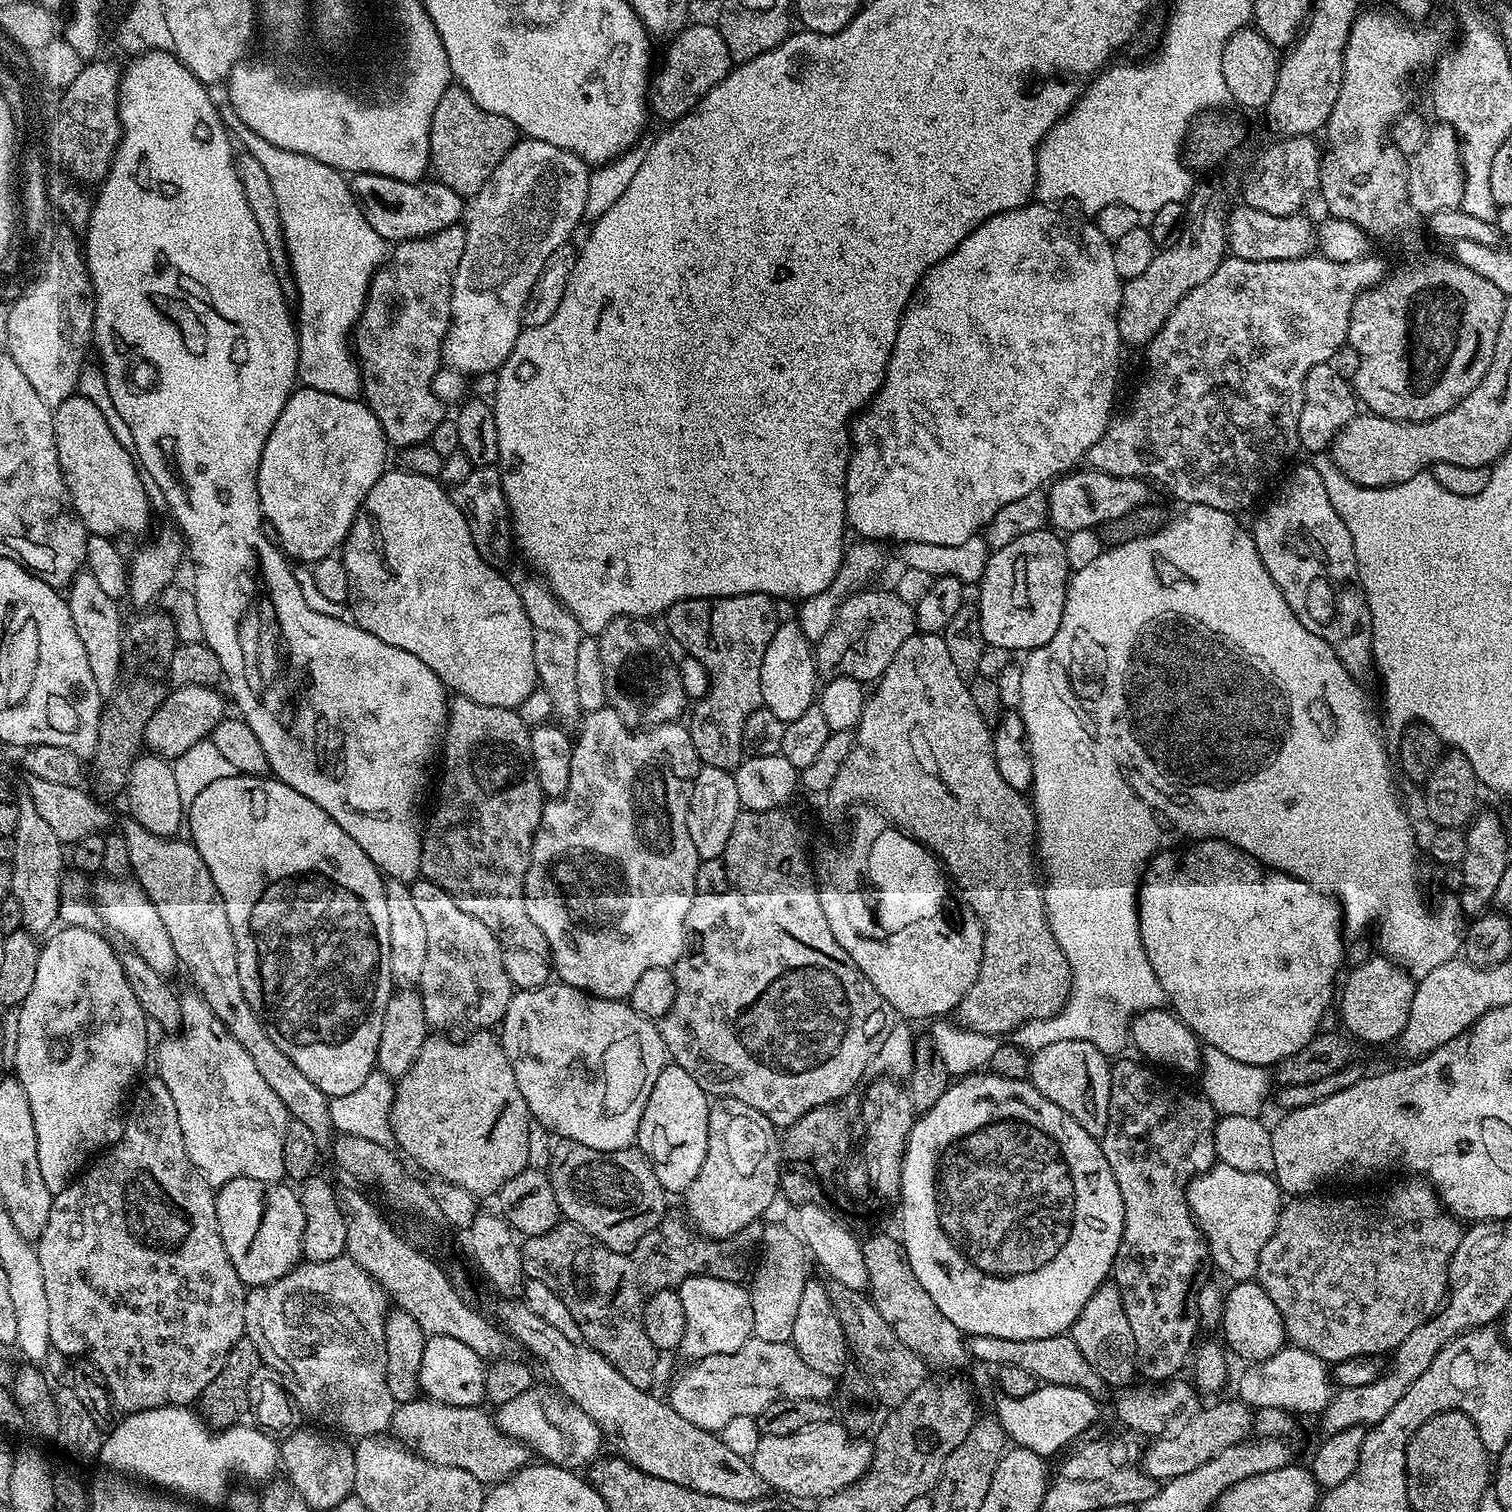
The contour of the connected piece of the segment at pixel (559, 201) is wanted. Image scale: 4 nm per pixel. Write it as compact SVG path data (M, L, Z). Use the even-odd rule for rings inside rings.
M520 138L506 158L498 162L482 190L471 197L466 208L466 250L452 283L452 324L442 349L442 360L447 367L480 376L483 372L495 373L510 358L510 350L514 350L514 342L522 331L520 319L534 282L542 274L550 254L573 239L572 231L584 217L589 171L589 165L570 150L550 146L550 142Z

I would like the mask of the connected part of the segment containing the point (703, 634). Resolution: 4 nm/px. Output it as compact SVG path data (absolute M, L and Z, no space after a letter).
M755 592L717 596L711 600L683 600L668 608L667 635L672 635L712 679L708 693L692 712L692 724L687 725L701 765L732 770L745 755L742 726L746 726L746 718L763 705L759 668L778 625L772 604L775 604L773 597Z

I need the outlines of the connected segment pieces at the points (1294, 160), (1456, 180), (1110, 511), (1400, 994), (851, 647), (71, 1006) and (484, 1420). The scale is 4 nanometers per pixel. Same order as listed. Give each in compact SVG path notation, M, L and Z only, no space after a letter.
M1290 136L1277 139L1260 156L1260 161L1252 168L1252 177L1244 184L1243 203L1254 210L1266 210L1266 214L1279 216L1294 216L1308 200L1308 195L1315 193L1320 186L1321 149L1316 149L1315 139L1312 136Z
M1437 123L1429 127L1428 137L1408 162L1408 193L1413 213L1427 218L1442 210L1460 207L1464 190L1464 171L1460 157L1460 138L1449 125Z
M1073 470L1051 481L1047 489L1048 524L1057 533L1067 534L1087 528L1099 529L1100 525L1114 518L1122 518L1122 514L1130 514L1130 510L1149 503L1150 485L1143 478L1126 478L1095 470L1080 471Z
M1373 954L1368 961L1348 973L1348 981L1345 984L1343 981L1338 996L1340 1016L1349 1028L1347 1031L1357 1041L1365 1040L1368 1044L1388 1044L1391 1040L1393 1043L1406 1026L1406 1018L1410 1018L1410 1002L1414 998L1416 980L1397 961L1383 954Z
M865 590L847 596L830 630L826 630L826 635L815 641L816 670L825 681L834 678L854 678L861 682L879 680L886 666L890 666L894 654L898 654L898 646L902 646L906 638L916 635L915 607L902 602L895 590L872 591Z
M88 926L62 928L43 941L34 986L18 1006L18 1042L14 1053L14 1076L26 1090L26 1098L30 1098L30 1114L34 1114L38 1170L42 1170L46 1190L54 1194L66 1190L93 1157L122 1138L126 1093L141 1075L144 1059L150 1056L146 1038L149 1019L142 1006L138 1006L134 990L130 990L118 952Z
M417 1398L405 1404L397 1404L394 1410L391 1431L394 1433L395 1439L399 1440L401 1444L407 1444L419 1456L434 1462L438 1466L450 1466L458 1470L466 1470L480 1484L485 1486L501 1484L518 1470L528 1467L530 1449L522 1441L510 1438L510 1434L506 1434L501 1430L495 1419L489 1413L487 1416L483 1412L484 1410L480 1406L450 1406L437 1400Z

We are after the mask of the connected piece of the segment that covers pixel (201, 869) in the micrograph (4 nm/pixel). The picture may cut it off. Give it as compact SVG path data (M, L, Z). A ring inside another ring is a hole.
M131 818L125 821L122 835L130 850L131 875L157 908L162 924L166 926L170 942L173 944L176 959L182 968L184 964L185 970L192 975L196 982L195 989L214 1010L216 1017L234 1034L234 1038L245 1047L254 1061L254 1066L258 1069L258 1074L261 1074L262 1078L269 1083L270 1088L274 1090L274 1094L277 1094L282 1100L289 1115L312 1130L316 1144L320 1143L320 1136L334 1136L336 1131L330 1114L329 1097L319 1090L318 1086L306 1074L303 1074L302 1070L298 1069L298 1066L295 1066L294 1062L282 1053L282 1050L278 1049L278 1046L275 1046L273 1040L266 1034L264 1024L254 1014L254 1006L246 1002L246 990L242 990L242 982L238 979L238 950L234 946L230 918L226 918L226 906L222 902L222 894L218 886L214 886L214 878L210 878L210 870L206 870L206 862L202 862L202 854L198 854L198 850L187 839L152 836L150 830L146 830L138 821Z

